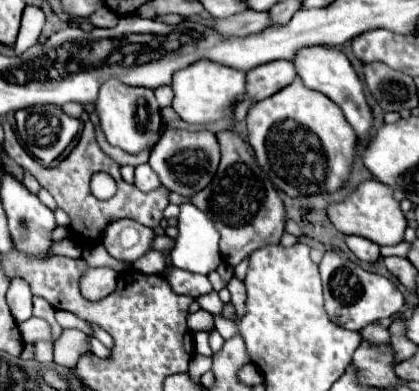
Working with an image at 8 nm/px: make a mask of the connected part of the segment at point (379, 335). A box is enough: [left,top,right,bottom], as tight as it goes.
[359,323,391,345]

